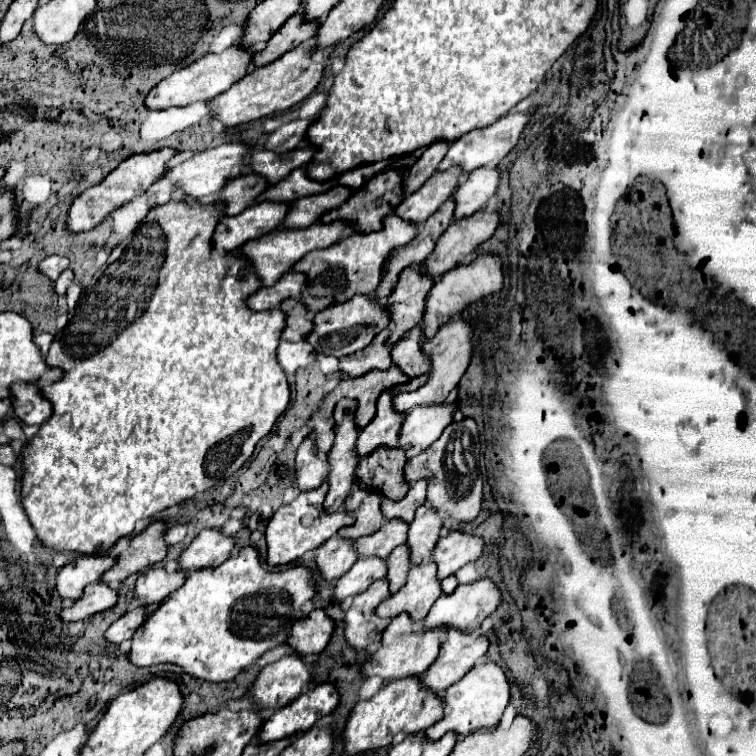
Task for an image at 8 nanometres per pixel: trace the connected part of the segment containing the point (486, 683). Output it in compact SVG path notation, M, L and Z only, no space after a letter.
M478 664L474 666L462 680L452 684L442 694L444 704L444 718L438 720L434 726L424 730L426 740L440 740L446 732L454 732L458 738L464 738L478 730L490 730L498 724L506 704L510 700L510 682L506 672L496 664Z

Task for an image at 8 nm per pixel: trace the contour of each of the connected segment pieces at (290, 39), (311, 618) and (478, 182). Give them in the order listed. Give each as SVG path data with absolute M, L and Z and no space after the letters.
M290 16L274 34L272 38L266 42L264 50L254 52L252 56L252 64L254 66L264 66L274 62L276 58L284 56L288 50L296 48L302 42L308 42L314 38L318 28L318 22L314 24L300 24L300 16Z
M312 610L308 616L294 622L286 642L294 654L320 654L328 644L332 632L334 622L324 614L324 610Z
M478 168L466 176L462 184L456 186L450 200L454 200L454 220L462 220L482 210L486 202L494 196L498 188L498 172L494 168Z

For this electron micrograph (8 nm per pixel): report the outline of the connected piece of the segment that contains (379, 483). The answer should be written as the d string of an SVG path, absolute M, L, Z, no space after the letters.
M378 448L358 462L356 482L384 498L400 500L408 492L408 484L404 482L404 464L406 452L400 452L400 448Z

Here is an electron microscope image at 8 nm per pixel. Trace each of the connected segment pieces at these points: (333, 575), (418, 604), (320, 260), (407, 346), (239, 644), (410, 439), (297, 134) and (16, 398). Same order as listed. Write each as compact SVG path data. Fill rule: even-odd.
M332 536L330 540L326 540L326 544L314 550L314 562L316 574L322 580L338 580L356 562L356 552L352 552L352 540L340 540L338 536Z
M424 562L420 566L412 566L408 582L400 588L400 592L392 594L376 608L376 616L396 618L398 614L406 612L414 622L420 622L440 594L442 590L440 582L436 580L436 564Z
M390 214L384 218L384 226L378 232L370 232L370 234L354 232L350 236L340 238L330 248L310 252L292 268L292 272L306 274L306 288L302 290L298 300L304 300L304 306L310 312L320 312L334 302L350 300L354 294L372 296L380 284L382 268L390 250L408 244L416 236L416 230L418 230L416 224L404 222L396 214Z
M420 326L412 328L404 338L400 338L392 350L390 350L390 358L392 362L408 376L408 378L416 378L428 372L428 360L424 360L424 356L420 356Z
M248 546L240 548L218 568L204 568L200 572L188 572L186 582L174 590L168 600L148 614L140 630L132 636L132 648L128 660L134 666L154 666L154 664L176 664L188 676L208 682L234 680L242 668L256 662L266 650L276 646L276 638L248 638L248 622L232 614L234 604L240 598L262 594L262 592L282 592L292 606L302 606L314 596L312 572L294 566L282 572L268 572L268 568L258 560L258 550Z
M456 402L444 406L420 406L414 408L402 422L398 444L404 450L424 450L428 448L442 430L452 422Z
M292 120L292 122L282 124L272 134L266 136L264 148L272 152L288 152L296 148L298 144L302 144L302 140L306 140L306 130L310 122L312 120Z
M12 384L12 408L24 424L44 424L52 416L52 404L38 392L36 384Z

